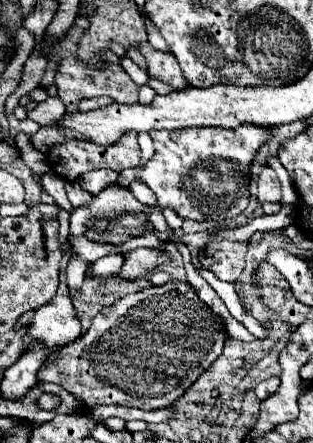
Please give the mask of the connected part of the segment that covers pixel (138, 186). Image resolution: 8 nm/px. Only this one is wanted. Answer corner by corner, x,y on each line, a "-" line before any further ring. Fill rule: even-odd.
131,181
131,185
129,185
129,189
131,189
131,193
135,195
135,199
139,201
139,203
143,203
143,205
151,205
151,203
155,203
155,193
143,183
143,181

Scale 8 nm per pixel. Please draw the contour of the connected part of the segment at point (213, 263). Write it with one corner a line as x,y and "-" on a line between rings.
231,241
211,243
201,249
199,263
201,267
217,273
221,281
233,283
243,271
245,253
247,253
247,243
231,243

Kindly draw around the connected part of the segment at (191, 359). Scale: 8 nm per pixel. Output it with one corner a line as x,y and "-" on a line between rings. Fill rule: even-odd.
169,281
165,285
151,285
139,293
131,293
131,295
125,295
123,299
117,299
111,307
105,307
101,313
95,315
93,319
93,325
91,329
75,339
71,345
63,345
59,351
55,351
55,355
51,355
51,359
47,359
47,363
39,369
39,381
51,381
51,383
57,383
61,385
63,389
67,389
69,393
73,393
77,399
83,401
83,405
87,407
93,407
93,405
123,405
123,407
135,407
135,409
145,409
145,411
155,411
155,409
163,409
167,405
171,405
175,399
179,399
183,395
183,391
193,385
197,381
197,377
215,361
215,357
221,353
223,349
223,343
227,339
227,331
225,331
225,323
205,305
199,301
197,293
193,291
193,287
189,283
183,283
183,281
-
199,343
205,343
205,349
195,349

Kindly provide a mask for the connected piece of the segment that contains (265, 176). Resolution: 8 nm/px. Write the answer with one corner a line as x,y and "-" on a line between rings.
263,167
261,175
257,179
257,199
259,199
259,203
281,201
281,185
271,167

